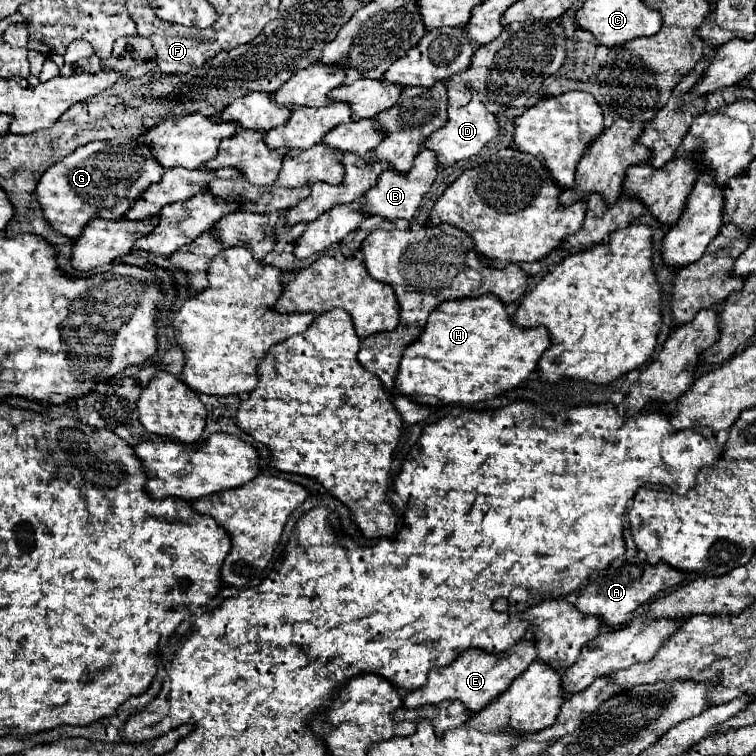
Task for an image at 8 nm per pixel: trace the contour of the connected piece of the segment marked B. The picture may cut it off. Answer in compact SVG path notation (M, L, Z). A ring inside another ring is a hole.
M421 150L417 154L417 158L413 160L413 170L409 170L405 174L399 174L395 170L385 170L379 176L377 184L365 194L365 202L363 202L363 206L359 210L363 214L367 214L367 216L381 216L381 218L385 218L389 222L399 220L399 218L411 220L411 216L415 214L423 194L431 188L435 176L437 176L437 160L435 160L435 156L429 150Z

